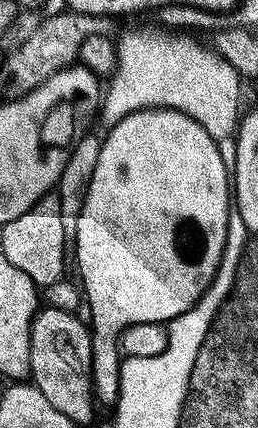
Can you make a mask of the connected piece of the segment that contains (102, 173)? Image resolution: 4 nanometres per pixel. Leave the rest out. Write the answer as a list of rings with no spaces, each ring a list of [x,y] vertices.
[[[164,108],[135,110],[123,120],[116,122],[108,133],[109,135],[107,133],[104,135],[99,152],[99,164],[95,164],[95,176],[91,180],[87,200],[77,221],[75,245],[77,245],[77,270],[81,273],[79,282],[83,287],[83,298],[87,306],[89,302],[89,314],[94,322],[92,325],[94,327],[97,325],[105,334],[117,336],[121,331],[135,324],[148,322],[168,324],[191,309],[205,295],[205,289],[213,283],[213,277],[217,274],[225,251],[231,209],[231,170],[223,164],[223,156],[219,156],[217,141],[207,136],[205,129],[195,120],[191,120],[191,116],[180,114],[177,110]]]

